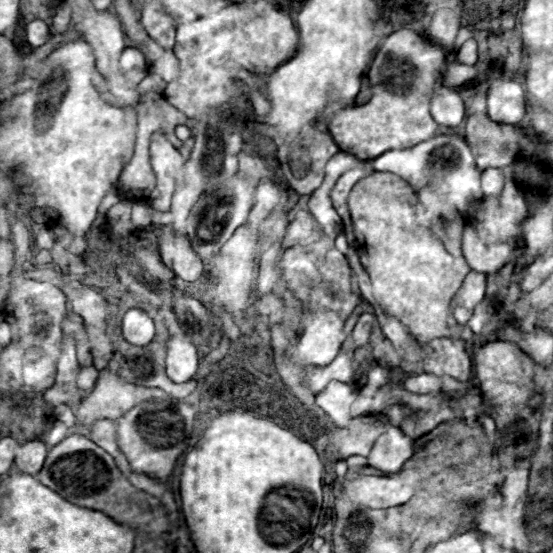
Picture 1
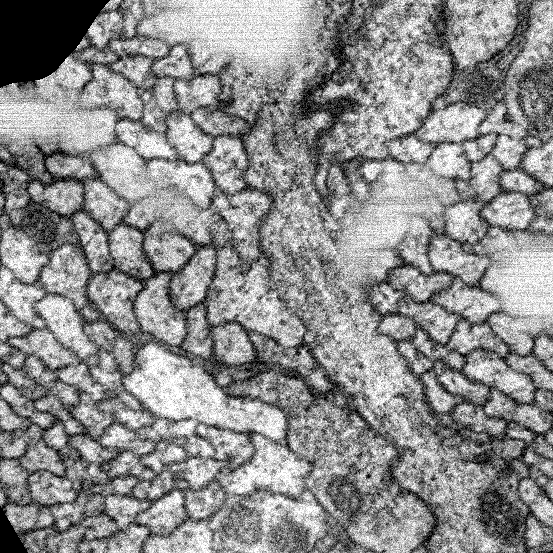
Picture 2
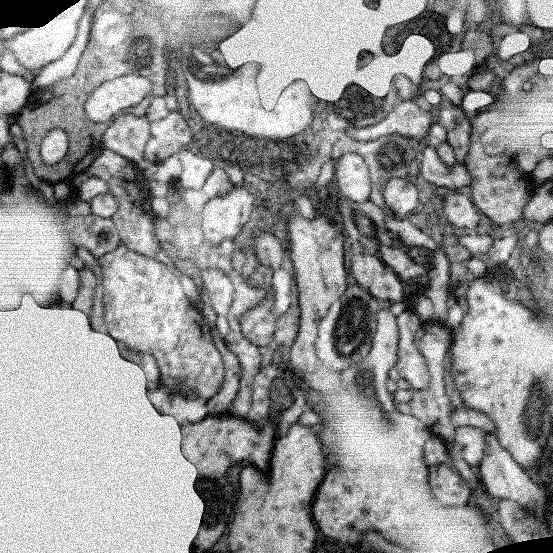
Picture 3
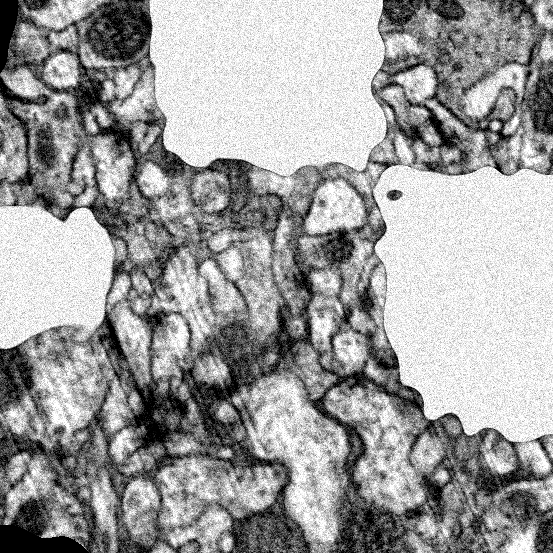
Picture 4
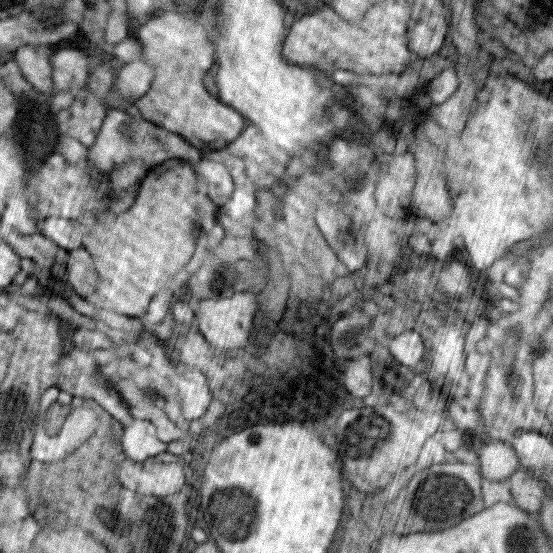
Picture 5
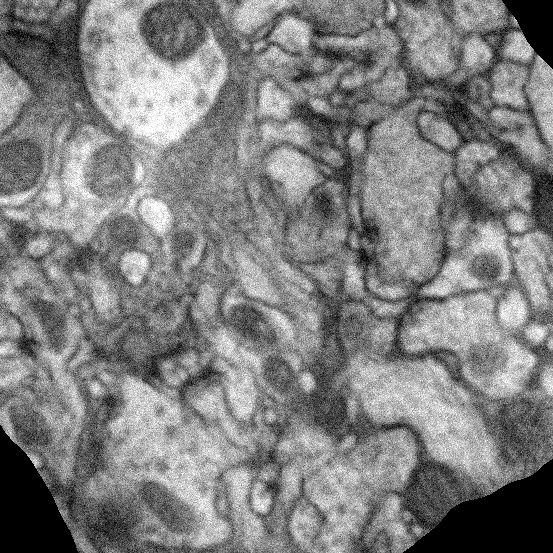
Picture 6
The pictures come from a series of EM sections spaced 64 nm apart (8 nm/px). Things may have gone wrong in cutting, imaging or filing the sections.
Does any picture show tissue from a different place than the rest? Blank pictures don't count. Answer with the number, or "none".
2

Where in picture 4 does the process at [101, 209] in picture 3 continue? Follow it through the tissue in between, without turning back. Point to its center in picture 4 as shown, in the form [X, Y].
[426, 154]

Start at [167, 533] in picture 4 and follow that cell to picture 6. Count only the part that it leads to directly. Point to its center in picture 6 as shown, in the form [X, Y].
[386, 517]

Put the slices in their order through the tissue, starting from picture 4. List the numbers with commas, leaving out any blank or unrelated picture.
4, 5, 6, 1, 3

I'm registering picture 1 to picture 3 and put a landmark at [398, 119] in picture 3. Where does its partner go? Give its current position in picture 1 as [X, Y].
[123, 403]

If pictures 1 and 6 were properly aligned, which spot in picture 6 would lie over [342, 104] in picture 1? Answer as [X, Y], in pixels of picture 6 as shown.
[423, 362]

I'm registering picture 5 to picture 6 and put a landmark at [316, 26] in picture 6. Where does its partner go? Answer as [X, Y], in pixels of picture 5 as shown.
[117, 430]

